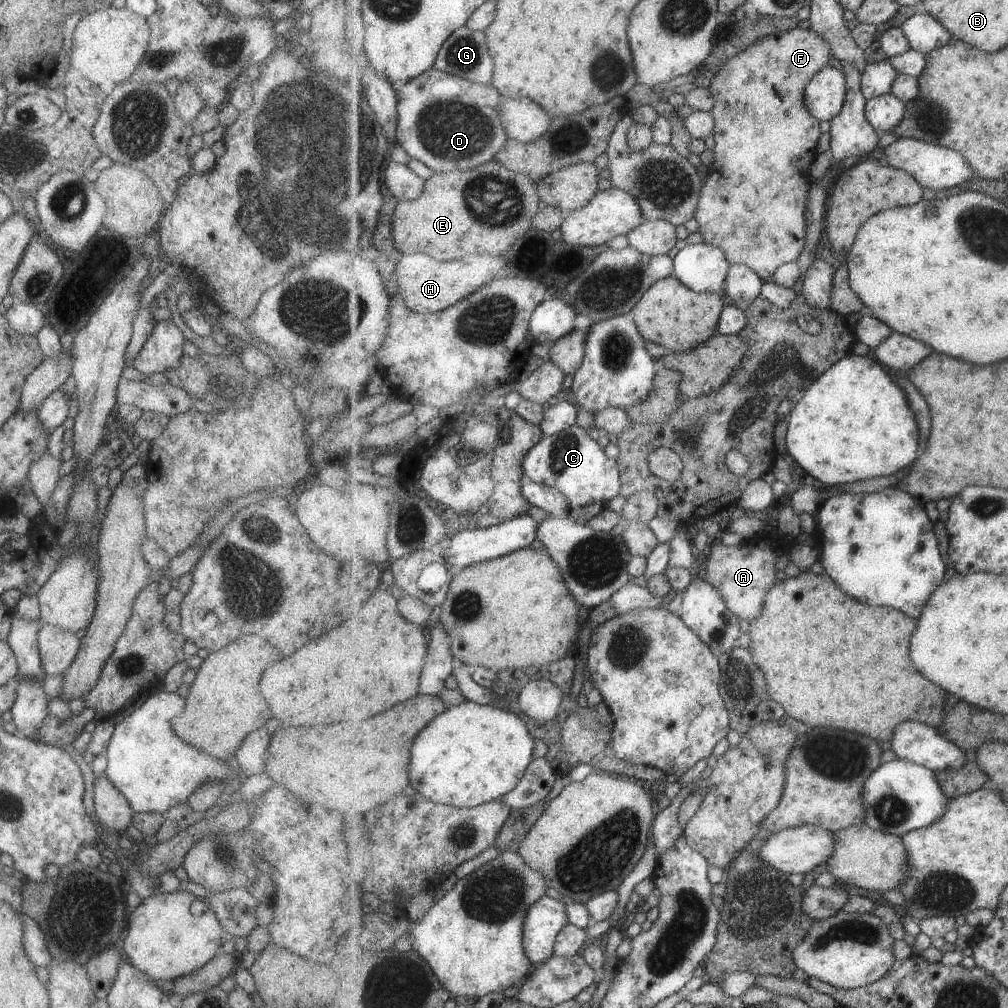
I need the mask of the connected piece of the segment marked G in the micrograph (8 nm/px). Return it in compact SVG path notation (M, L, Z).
M463 26L448 40L441 47L434 67L483 86L491 84L496 64L487 46L485 32L471 32Z

